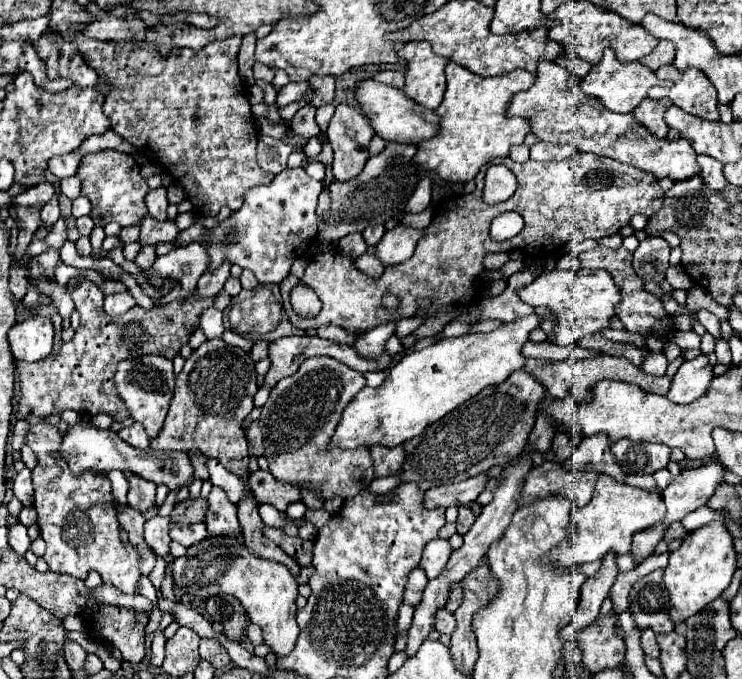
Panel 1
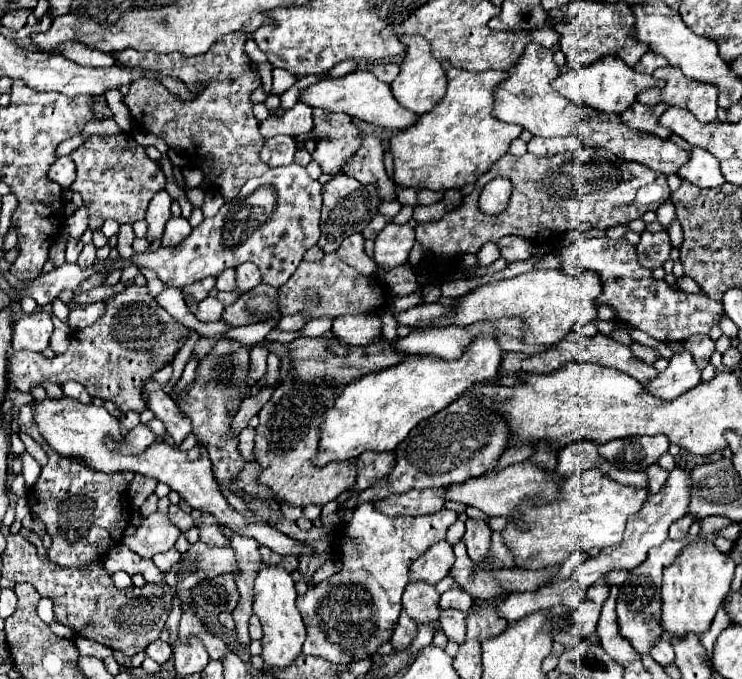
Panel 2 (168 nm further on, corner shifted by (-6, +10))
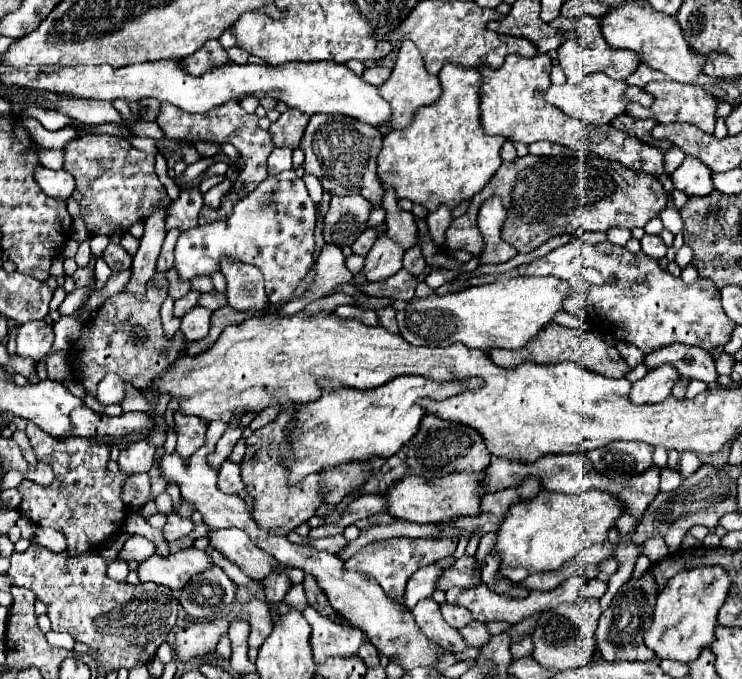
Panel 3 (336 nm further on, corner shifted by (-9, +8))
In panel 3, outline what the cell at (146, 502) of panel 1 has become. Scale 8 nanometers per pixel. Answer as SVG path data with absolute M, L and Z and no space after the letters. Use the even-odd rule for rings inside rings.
M135 473L123 487L123 503L129 509L141 509L151 499L151 483L147 473Z

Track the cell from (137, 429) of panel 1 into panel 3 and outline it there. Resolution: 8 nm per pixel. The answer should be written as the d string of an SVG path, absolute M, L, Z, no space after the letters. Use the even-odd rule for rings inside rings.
M139 439L129 443L127 449L119 455L119 469L123 473L147 473L155 459L155 445L151 445L147 439Z

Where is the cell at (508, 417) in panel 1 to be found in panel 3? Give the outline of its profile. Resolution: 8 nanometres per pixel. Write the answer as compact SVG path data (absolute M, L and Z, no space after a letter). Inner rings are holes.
M425 415L419 427L419 433L405 443L395 455L387 457L387 459L371 459L369 463L373 465L375 475L371 475L371 479L359 489L355 491L351 497L343 499L343 503L331 507L331 505L321 505L317 515L325 517L331 509L337 509L339 513L347 507L347 503L359 495L369 495L369 493L377 493L377 495L385 495L397 481L401 481L405 475L419 475L425 479L435 479L435 477L443 477L449 473L463 473L463 471L483 471L489 467L491 455L485 447L483 437L479 435L479 431L475 431L469 425L463 423L453 423L453 421L445 421L439 419L437 415Z

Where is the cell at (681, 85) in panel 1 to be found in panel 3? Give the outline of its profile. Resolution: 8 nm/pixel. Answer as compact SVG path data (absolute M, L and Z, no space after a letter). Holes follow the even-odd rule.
M665 79L647 83L645 91L655 97L653 117L659 123L687 121L705 133L713 133L717 99L705 89Z

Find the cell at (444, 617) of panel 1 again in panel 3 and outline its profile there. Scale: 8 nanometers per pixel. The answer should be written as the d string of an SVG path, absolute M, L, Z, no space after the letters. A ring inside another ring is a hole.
M471 621L467 627L461 627L459 633L463 633L465 641L467 641L469 645L473 645L473 647L481 647L481 645L487 643L487 639L489 639L487 627L485 627L483 623L479 623L479 621Z

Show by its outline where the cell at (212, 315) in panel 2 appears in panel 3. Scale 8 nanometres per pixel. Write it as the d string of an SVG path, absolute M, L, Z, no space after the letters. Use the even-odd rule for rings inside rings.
M193 307L183 319L181 319L181 331L187 341L199 341L209 333L209 321L213 311L207 307Z

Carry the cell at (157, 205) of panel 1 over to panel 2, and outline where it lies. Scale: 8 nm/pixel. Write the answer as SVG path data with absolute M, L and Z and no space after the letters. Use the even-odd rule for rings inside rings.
M166 191L156 193L156 197L150 201L148 213L146 213L146 223L148 223L146 239L148 239L150 243L162 237L164 227L166 227L168 219L172 217L172 215L170 215L170 203L172 203L172 197L170 197Z

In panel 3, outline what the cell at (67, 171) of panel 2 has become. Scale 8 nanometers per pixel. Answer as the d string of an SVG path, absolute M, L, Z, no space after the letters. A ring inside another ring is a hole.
M39 167L35 171L35 181L49 197L55 197L55 199L67 199L75 189L75 179L65 169L53 171L47 167Z

